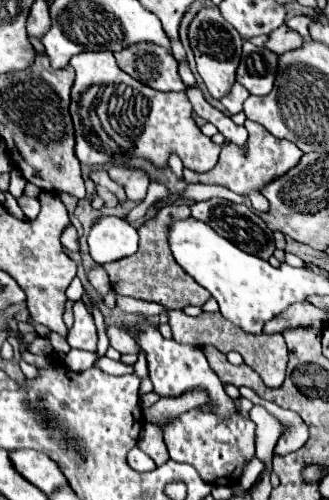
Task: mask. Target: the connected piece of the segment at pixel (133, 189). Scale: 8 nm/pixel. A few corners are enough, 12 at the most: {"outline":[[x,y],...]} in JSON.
{"outline":[[112,166],[108,174],[128,200],[144,200],[144,172]]}

